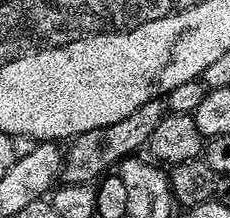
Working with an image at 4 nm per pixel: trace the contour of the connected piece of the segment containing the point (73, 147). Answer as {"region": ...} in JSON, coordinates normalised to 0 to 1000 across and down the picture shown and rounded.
{"region":[[[700,459],[648,463],[626,472],[626,491],[574,509],[574,528],[522,546],[522,564],[400,601],[365,601],[339,628],[317,633],[278,683],[265,826],[296,849],[313,839],[387,849],[422,835],[417,821],[439,794],[461,794],[474,775],[483,789],[517,739],[596,706],[613,688],[600,679],[613,665],[622,679],[648,651],[661,601],[678,587],[678,564],[696,564],[696,546],[722,532],[726,514],[730,505]]]}

